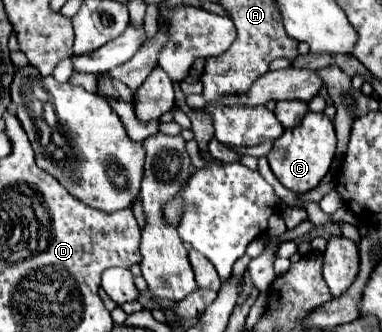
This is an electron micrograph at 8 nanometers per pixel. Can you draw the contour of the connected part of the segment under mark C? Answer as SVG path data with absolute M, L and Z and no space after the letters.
M308 112L298 126L284 130L284 134L278 140L274 140L274 146L268 154L268 164L284 188L292 190L294 194L304 194L316 188L318 182L326 176L334 158L334 150L336 134L332 120L326 114Z

